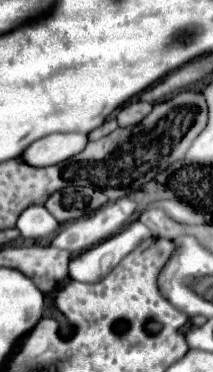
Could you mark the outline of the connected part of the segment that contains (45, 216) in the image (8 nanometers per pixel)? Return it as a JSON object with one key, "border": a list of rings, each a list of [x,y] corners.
{"border":[[[30,206],[18,216],[16,228],[24,238],[44,238],[58,230],[58,222],[44,206]]]}

